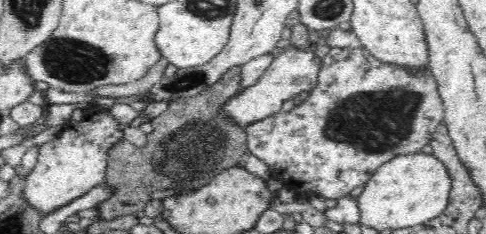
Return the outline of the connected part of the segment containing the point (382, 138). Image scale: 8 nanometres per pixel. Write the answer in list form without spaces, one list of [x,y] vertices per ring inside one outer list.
[[[361,45],[357,48],[329,48],[326,50],[324,57],[319,59],[319,68],[315,77],[315,82],[308,92],[306,99],[300,99],[292,109],[280,108],[277,112],[268,114],[259,120],[251,121],[243,127],[245,131],[245,144],[248,155],[252,155],[272,172],[271,178],[276,179],[288,189],[291,189],[296,194],[298,200],[310,196],[322,197],[327,199],[337,199],[347,197],[350,193],[358,187],[364,185],[368,181],[369,175],[372,175],[380,164],[387,163],[390,159],[395,159],[401,155],[415,154],[422,151],[425,145],[429,144],[432,134],[435,133],[436,128],[442,123],[444,108],[437,92],[437,85],[434,78],[429,71],[418,73],[418,75],[410,75],[399,67],[386,65],[372,57],[368,50]]]

